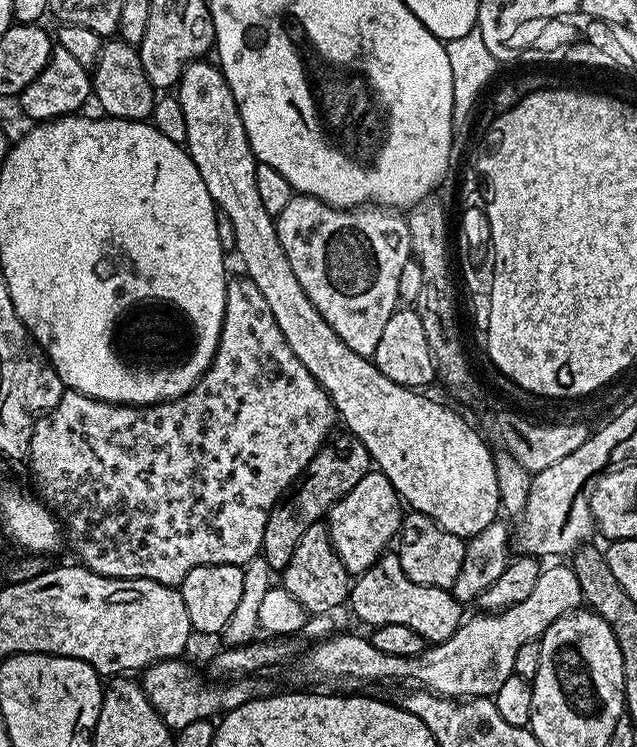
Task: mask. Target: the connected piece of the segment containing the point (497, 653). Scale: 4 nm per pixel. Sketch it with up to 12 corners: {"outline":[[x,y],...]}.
{"outline":[[571,567],[476,614],[418,656],[332,636],[299,657],[305,685],[409,680],[437,696],[495,697],[522,642],[583,601]]}

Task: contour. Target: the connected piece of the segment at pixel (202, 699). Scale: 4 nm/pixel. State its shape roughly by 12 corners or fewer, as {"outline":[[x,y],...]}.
{"outline":[[180,658],[138,680],[169,730],[257,699],[260,678],[204,684]]}

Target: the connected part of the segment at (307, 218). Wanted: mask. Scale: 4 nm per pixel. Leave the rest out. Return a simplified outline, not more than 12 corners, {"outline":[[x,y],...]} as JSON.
{"outline":[[293,195],[274,219],[306,298],[375,357],[412,256],[388,206]]}

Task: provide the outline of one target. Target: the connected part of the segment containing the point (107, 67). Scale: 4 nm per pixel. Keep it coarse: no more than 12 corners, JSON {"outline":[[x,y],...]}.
{"outline":[[100,45],[92,96],[105,117],[151,117],[158,99],[137,45]]}

